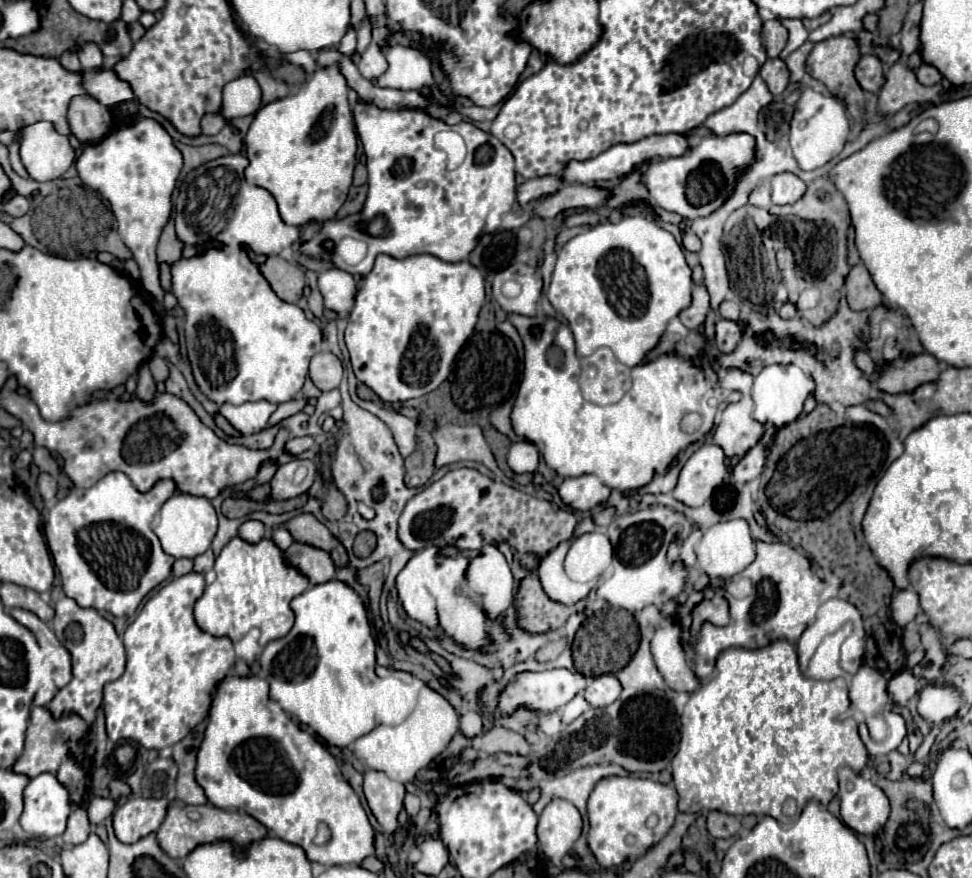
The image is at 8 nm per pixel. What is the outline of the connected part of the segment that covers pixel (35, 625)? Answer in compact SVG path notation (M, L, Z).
M11 608L9 614L29 628L39 644L39 656L43 666L42 684L33 698L33 706L45 706L56 693L71 680L71 658L69 652L61 646L57 636L49 630L49 626L33 612L25 612L21 608Z

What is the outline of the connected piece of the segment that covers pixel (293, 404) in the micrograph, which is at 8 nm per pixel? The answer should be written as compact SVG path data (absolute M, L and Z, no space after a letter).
M295 398L295 400L289 400L289 402L281 404L281 406L275 410L275 414L271 416L271 420L269 420L269 426L273 426L273 424L281 422L283 418L287 418L287 416L291 416L291 414L299 412L303 406L305 406L305 400L303 400L303 398Z

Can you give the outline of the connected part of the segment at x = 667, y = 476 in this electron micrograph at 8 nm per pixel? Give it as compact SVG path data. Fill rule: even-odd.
M671 466L663 476L655 476L655 480L645 486L645 492L651 492L651 494L667 494L667 492L673 492L673 488L677 486L677 476L679 476L679 466Z

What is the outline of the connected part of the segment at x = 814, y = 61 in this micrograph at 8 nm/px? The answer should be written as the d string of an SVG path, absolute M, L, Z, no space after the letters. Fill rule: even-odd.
M831 36L827 40L817 42L813 52L809 54L809 60L807 60L809 74L813 78L821 80L831 94L835 94L837 98L843 98L843 102L847 104L847 110L849 110L849 114L853 116L855 122L861 120L863 114L865 114L865 92L857 84L855 74L853 74L859 58L861 58L861 52L859 52L857 38L853 38L853 36Z

